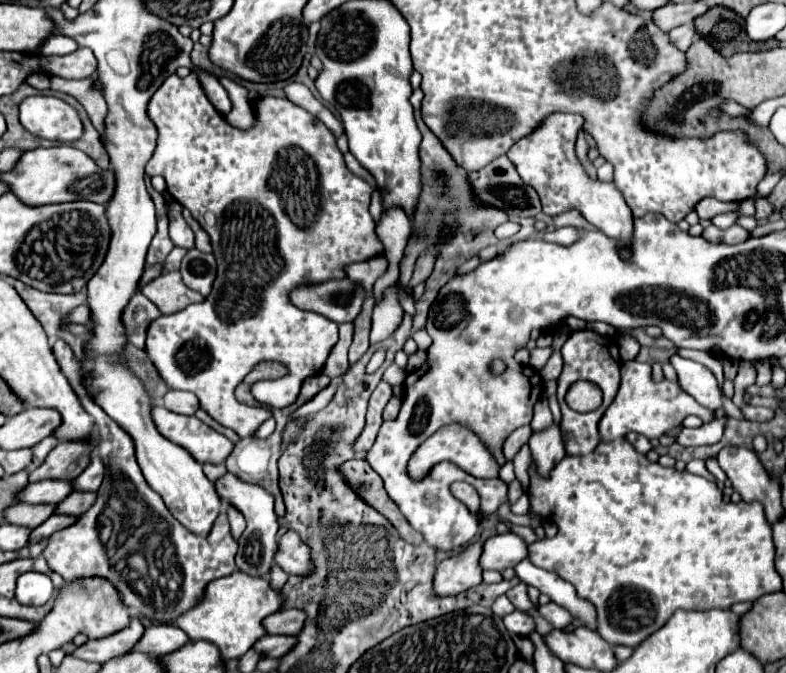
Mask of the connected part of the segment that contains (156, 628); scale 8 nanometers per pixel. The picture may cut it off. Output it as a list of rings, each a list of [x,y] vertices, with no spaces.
[[[153,625],[145,629],[141,641],[135,645],[135,651],[141,653],[153,653],[153,655],[165,655],[181,649],[185,643],[189,643],[189,637],[185,631],[179,631],[175,625]]]

